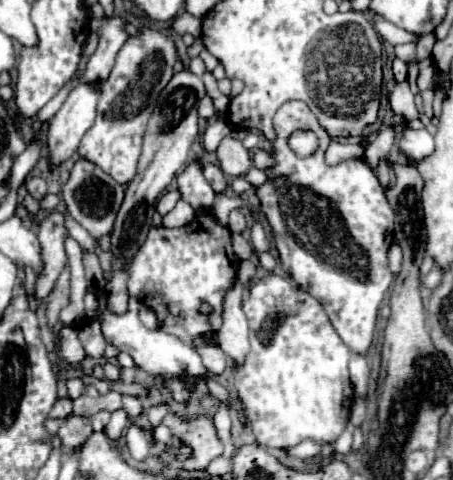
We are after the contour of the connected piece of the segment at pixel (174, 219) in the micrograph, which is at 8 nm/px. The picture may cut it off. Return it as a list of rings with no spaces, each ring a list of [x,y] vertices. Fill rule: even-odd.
[[[179,200],[177,206],[167,216],[163,216],[163,226],[165,228],[183,228],[193,220],[195,220],[195,210],[187,202]]]

